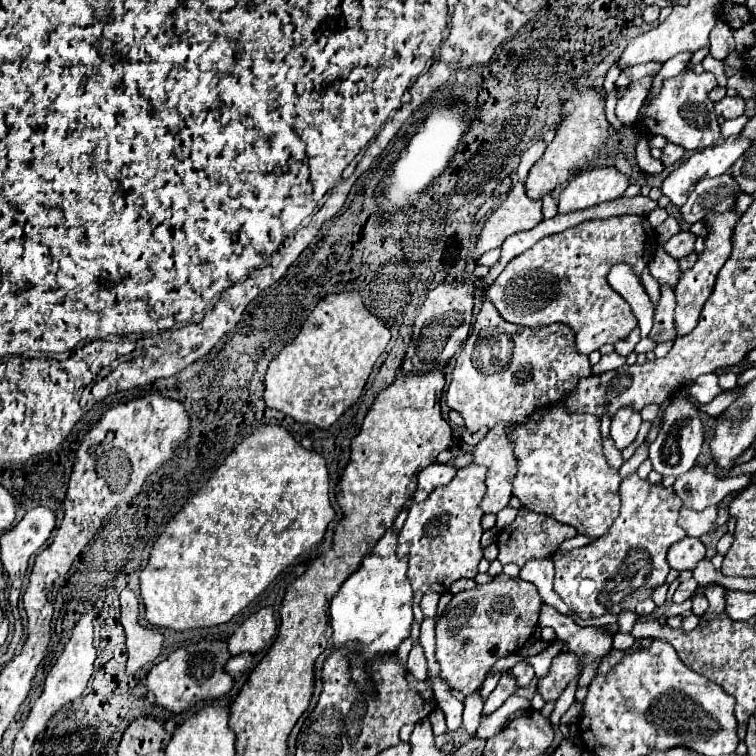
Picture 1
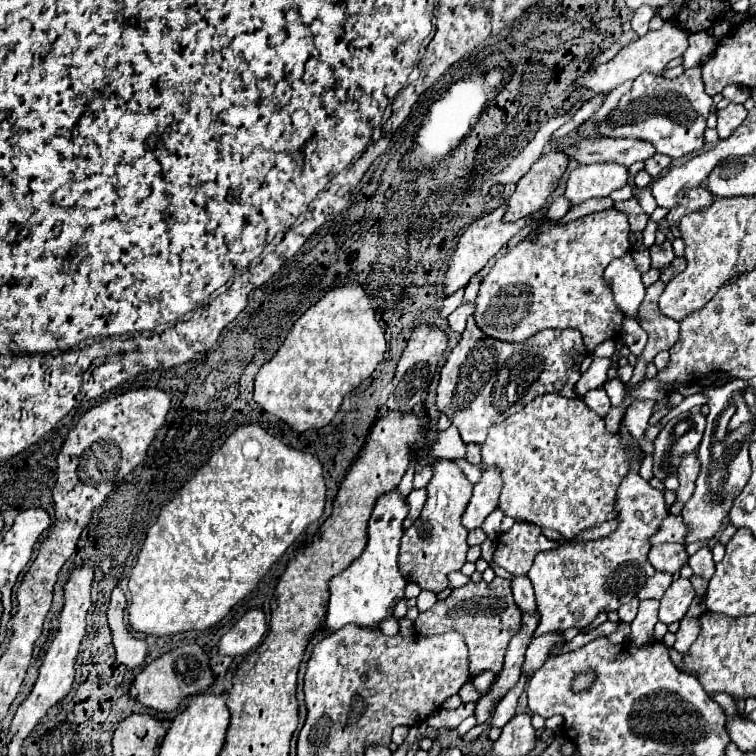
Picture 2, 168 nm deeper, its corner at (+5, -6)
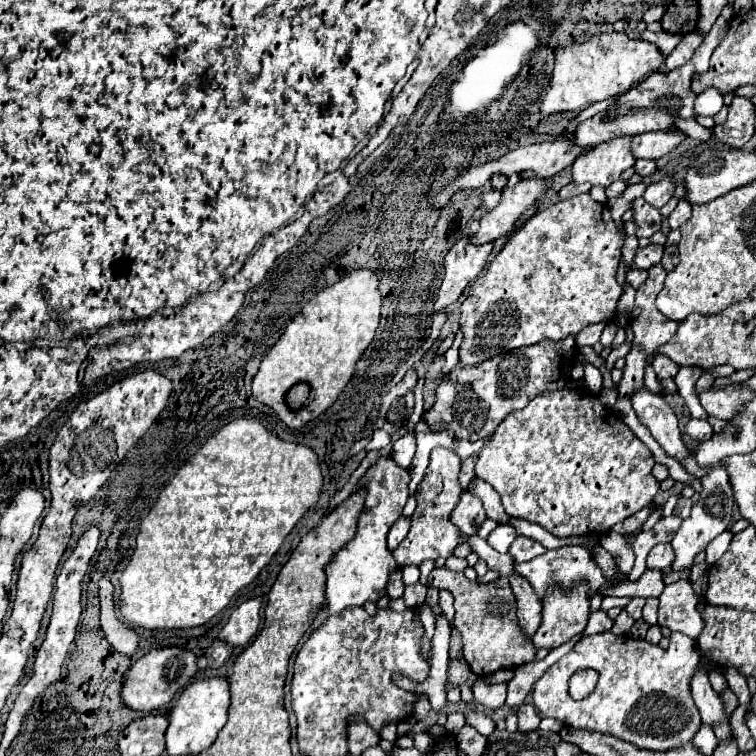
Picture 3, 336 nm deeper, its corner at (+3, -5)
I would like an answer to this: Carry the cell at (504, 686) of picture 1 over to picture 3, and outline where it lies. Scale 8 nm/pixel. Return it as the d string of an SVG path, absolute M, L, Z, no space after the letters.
M513 573L509 575L509 585L517 597L517 609L519 609L517 615L521 629L525 631L527 637L531 637L541 623L541 601L525 577Z

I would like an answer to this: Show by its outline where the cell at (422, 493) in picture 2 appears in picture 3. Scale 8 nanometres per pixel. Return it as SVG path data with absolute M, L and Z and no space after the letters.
M401 517L397 519L397 523L391 527L389 535L387 535L387 549L389 551L395 551L399 547L399 543L405 539L405 535L409 533L409 525L411 525L411 519L409 517Z

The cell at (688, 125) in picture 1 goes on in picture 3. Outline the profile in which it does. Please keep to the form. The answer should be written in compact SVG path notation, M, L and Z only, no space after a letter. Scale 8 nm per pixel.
M727 4L717 23L713 25L713 29L709 31L709 35L697 47L697 51L693 53L693 57L673 69L671 73L663 75L659 71L651 73L647 79L643 79L641 83L637 83L637 87L631 87L627 93L619 95L605 111L593 115L591 119L583 121L573 137L573 143L579 147L587 147L587 145L597 145L601 141L609 141L615 139L617 135L637 135L637 133L647 133L647 131L665 131L665 127L673 127L675 117L693 117L693 101L695 101L695 93L691 91L691 77L695 73L705 73L709 67L709 57L711 57L715 47L721 43L725 33L727 33L727 23L735 16L733 5Z

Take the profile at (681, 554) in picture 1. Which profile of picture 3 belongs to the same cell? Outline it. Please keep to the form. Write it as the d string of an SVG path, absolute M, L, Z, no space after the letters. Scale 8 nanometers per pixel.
M659 543L651 549L647 555L647 567L649 569L667 569L673 563L673 549L671 543Z

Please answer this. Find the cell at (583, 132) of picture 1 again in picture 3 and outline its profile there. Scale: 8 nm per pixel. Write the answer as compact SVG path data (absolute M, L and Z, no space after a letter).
M521 179L513 187L505 187L501 191L501 203L479 219L479 229L471 235L469 243L483 245L503 237L511 231L517 217L545 195L547 187L549 183L541 183L541 179Z

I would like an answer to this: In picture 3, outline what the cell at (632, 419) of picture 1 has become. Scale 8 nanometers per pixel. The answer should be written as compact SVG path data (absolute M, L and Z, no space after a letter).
M561 547L561 549L553 549L553 551L547 551L543 555L539 555L537 559L533 561L527 561L523 563L513 563L515 571L519 575L525 575L525 579L533 585L533 589L537 591L537 595L543 599L545 595L545 589L551 587L551 585L563 585L563 587L573 587L577 583L583 583L587 579L587 583L591 585L591 593L589 595L595 595L599 593L599 587L601 585L607 585L611 587L613 583L609 579L603 577L603 571L599 569L599 565L593 561L593 557L589 555L589 551L585 547Z

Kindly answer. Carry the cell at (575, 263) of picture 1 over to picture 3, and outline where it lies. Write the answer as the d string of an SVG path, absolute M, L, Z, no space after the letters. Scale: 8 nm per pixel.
M589 193L557 201L555 205L537 211L507 239L505 247L497 253L489 269L471 283L469 295L461 303L461 367L473 367L501 353L535 345L545 339L559 341L569 335L577 335L591 323L601 323L611 317L623 293L623 287L615 279L621 259L621 245L623 237L611 219L609 207L593 201Z

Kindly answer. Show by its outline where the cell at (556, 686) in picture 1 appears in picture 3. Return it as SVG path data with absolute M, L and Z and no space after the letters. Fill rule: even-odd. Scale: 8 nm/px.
M611 631L583 635L571 653L561 657L537 679L537 683L533 685L533 705L541 715L561 719L565 725L607 733L627 743L633 743L639 749L667 751L669 747L691 741L699 729L701 717L689 691L689 675L693 675L699 659L701 653L697 649L697 643L681 633L671 633L669 649L661 649L659 645L651 645L643 639L633 639L629 635L615 635ZM581 669L595 669L599 673L599 681L589 697L585 697L583 701L575 701L569 695L569 679Z

